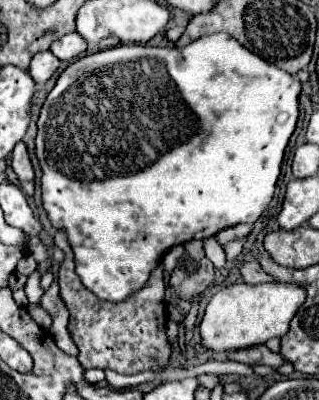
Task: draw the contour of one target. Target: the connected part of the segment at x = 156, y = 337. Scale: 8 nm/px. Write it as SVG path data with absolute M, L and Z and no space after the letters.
M57 229L55 231L55 245L59 249L65 251L65 261L59 267L59 287L61 287L61 297L69 309L69 333L79 349L77 359L83 363L85 369L89 367L97 367L97 369L111 369L123 375L133 375L133 373L141 373L141 371L161 371L171 357L171 347L165 335L165 325L167 325L167 315L165 315L165 283L163 283L163 263L159 263L159 267L155 267L155 271L151 271L149 281L145 283L145 287L137 293L131 295L131 299L125 303L109 303L103 299L97 299L97 295L89 293L85 289L85 285L81 283L79 275L75 273L75 261L73 261L73 249L69 245L69 241L65 239L65 231Z

